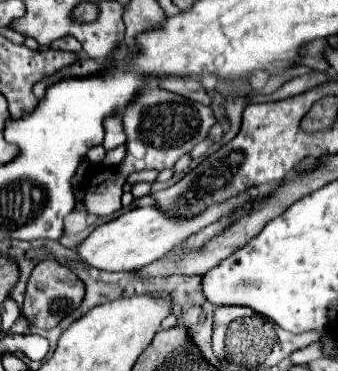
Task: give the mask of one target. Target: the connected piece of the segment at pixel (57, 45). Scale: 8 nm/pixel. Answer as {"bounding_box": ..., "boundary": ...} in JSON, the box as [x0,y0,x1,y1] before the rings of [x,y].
{"bounding_box":[51,36,82,54],"boundary":[[[67,36],[54,41],[51,44],[51,48],[61,51],[76,52],[76,54],[80,54],[80,52],[82,52],[80,42],[76,42],[76,38],[72,36]]]}

